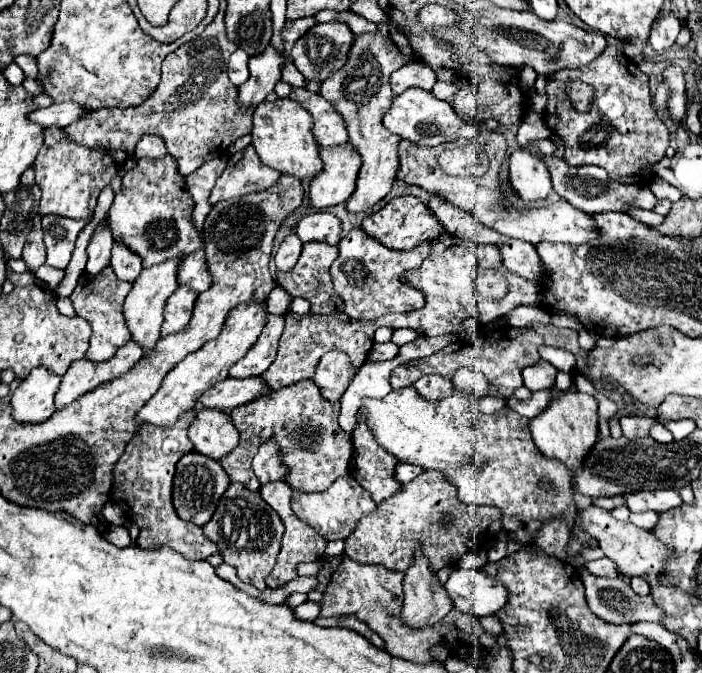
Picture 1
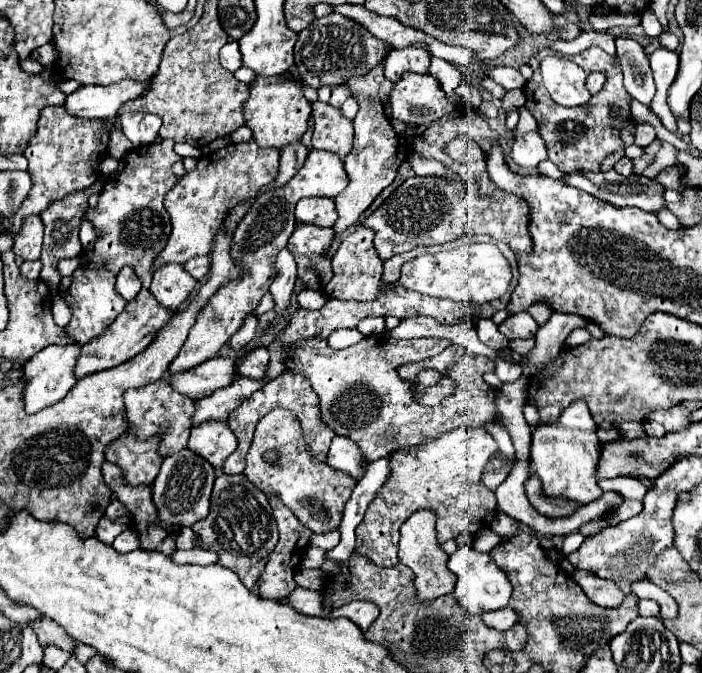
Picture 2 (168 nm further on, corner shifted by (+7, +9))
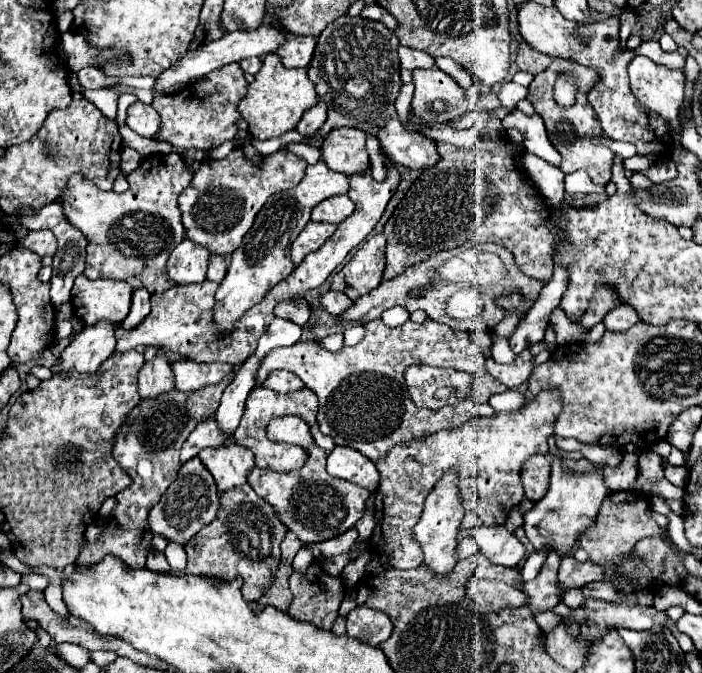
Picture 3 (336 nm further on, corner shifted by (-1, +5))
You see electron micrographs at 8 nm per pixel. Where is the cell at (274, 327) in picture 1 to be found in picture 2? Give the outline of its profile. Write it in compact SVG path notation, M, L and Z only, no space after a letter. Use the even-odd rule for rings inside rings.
M256 347L246 355L246 359L242 359L238 363L238 371L240 371L242 377L248 377L248 379L264 379L266 377L268 359L270 359L268 349Z

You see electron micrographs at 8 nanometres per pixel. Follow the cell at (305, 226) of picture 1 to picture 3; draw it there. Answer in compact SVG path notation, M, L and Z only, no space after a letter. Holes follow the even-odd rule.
M348 195L330 197L330 199L324 199L322 203L318 203L312 209L312 219L314 221L326 221L326 223L340 223L352 211L354 211L354 203L350 201Z

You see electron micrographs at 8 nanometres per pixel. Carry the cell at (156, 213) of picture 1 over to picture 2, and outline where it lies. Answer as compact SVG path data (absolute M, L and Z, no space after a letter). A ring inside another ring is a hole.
M164 139L160 145L146 145L146 147L138 147L132 149L122 161L116 173L112 173L102 189L102 197L98 199L98 205L94 209L86 209L84 219L88 219L96 233L98 233L98 241L92 245L92 249L86 253L80 253L80 265L82 267L90 267L90 269L108 269L112 273L118 273L122 267L132 267L136 271L136 275L142 281L142 287L150 287L152 275L154 275L154 259L158 257L158 253L166 247L168 237L170 237L170 217L168 211L164 209L164 195L166 191L170 191L174 187L174 183L178 181L178 177L182 177L184 173L184 165L182 165L182 157L174 153L174 141Z

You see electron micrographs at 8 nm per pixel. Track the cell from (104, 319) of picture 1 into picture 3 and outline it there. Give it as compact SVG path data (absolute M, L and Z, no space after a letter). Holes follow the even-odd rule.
M78 275L70 303L74 315L88 327L96 321L110 321L114 325L122 323L130 311L130 299L132 287L128 283L112 279L90 281L88 277Z

